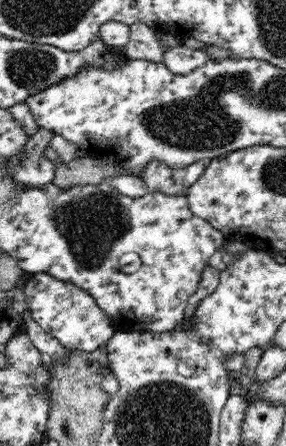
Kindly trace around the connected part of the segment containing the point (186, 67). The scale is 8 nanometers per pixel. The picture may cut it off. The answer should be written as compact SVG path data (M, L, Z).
M183 43L164 50L164 65L175 75L190 75L208 60L208 52L188 48Z

